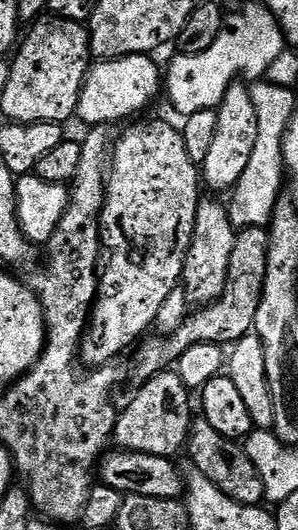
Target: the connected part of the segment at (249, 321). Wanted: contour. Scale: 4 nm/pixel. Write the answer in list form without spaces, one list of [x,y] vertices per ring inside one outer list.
[[[250,226],[241,231],[236,240],[236,248],[232,248],[230,283],[226,285],[226,291],[222,293],[221,299],[199,309],[197,312],[191,313],[185,319],[187,322],[171,338],[147,337],[137,347],[137,350],[139,349],[139,362],[138,367],[134,370],[135,376],[138,377],[137,381],[139,383],[146,382],[155,374],[161,374],[167,368],[173,367],[177,363],[178,357],[188,348],[192,348],[192,344],[200,344],[201,342],[233,344],[241,340],[245,334],[251,333],[254,328],[256,314],[260,308],[262,293],[268,288],[266,285],[266,269],[268,268],[269,252],[269,229],[261,226]]]

